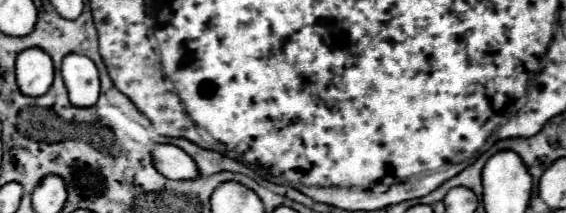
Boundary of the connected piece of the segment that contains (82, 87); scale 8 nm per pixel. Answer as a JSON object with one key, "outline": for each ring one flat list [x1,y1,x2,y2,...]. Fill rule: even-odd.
{"outline":[[72,53,62,61,62,79,74,107,92,107,100,95,98,69,86,55]]}

